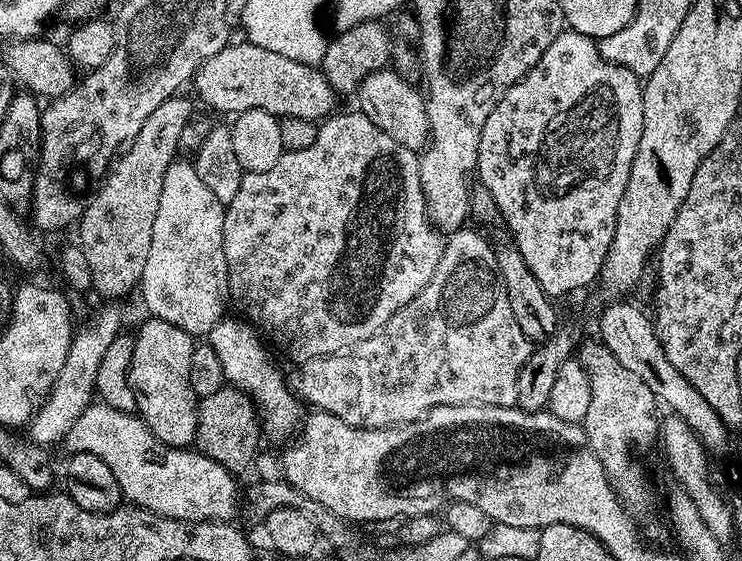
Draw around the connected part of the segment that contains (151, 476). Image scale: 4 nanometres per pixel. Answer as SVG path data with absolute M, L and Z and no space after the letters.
M93 402L74 422L74 426L70 426L62 444L68 447L69 453L98 454L98 458L110 466L114 478L118 478L120 495L129 505L175 520L228 522L235 512L237 515L237 477L198 450L163 444L144 425L139 415L119 412L105 404Z

